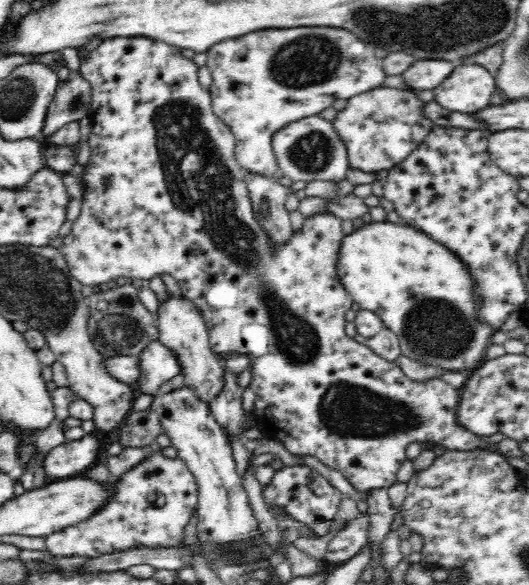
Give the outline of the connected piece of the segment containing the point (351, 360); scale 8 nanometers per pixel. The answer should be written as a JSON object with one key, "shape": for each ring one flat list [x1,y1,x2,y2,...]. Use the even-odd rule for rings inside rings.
{"shape":[[145,36,135,38,107,38,93,52,84,54,81,59,80,73,91,85,92,103,90,114,92,129,88,138,90,159,83,165,86,169,79,178,83,183,84,195,81,201,81,212,73,221,71,232,63,237,59,248,67,261,71,274,83,286,99,286,117,278,141,279,147,282,153,277,167,273,179,284,182,296,198,306,207,325,211,348,220,353,238,352,250,359,251,384,249,387,257,397,254,400,253,416,264,437,276,439,292,455,311,456,319,459,327,467,339,471,357,490,370,491,387,487,397,481,397,472,406,461,406,449,411,442,425,444,434,442,443,450,475,451,482,444,479,435,462,428,457,421,456,413,460,402,460,390,444,382,440,376,430,378,429,383,411,380,399,368,395,361,382,359,366,344,359,343,345,333,345,313,351,310,354,300,341,284,337,274,337,258,339,246,345,234,341,231,338,216,329,212,313,214,305,218,303,228,293,232,291,238,276,246,270,242,266,230,254,217,254,210,244,180,246,170,238,163,235,154,235,137,231,127,227,126,212,109,210,91,203,88,197,79,199,66,192,59,187,59,181,49,155,41]]}

